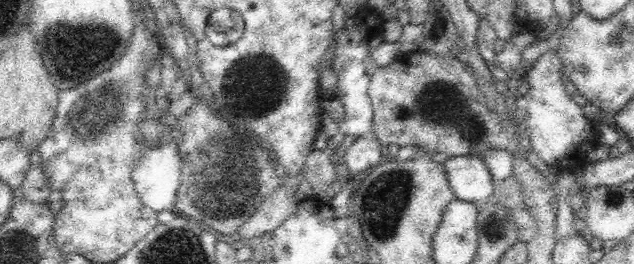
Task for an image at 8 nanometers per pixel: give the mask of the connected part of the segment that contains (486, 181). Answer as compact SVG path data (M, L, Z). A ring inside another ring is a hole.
M481 156L443 158L449 186L457 199L482 204L493 192L495 180Z

